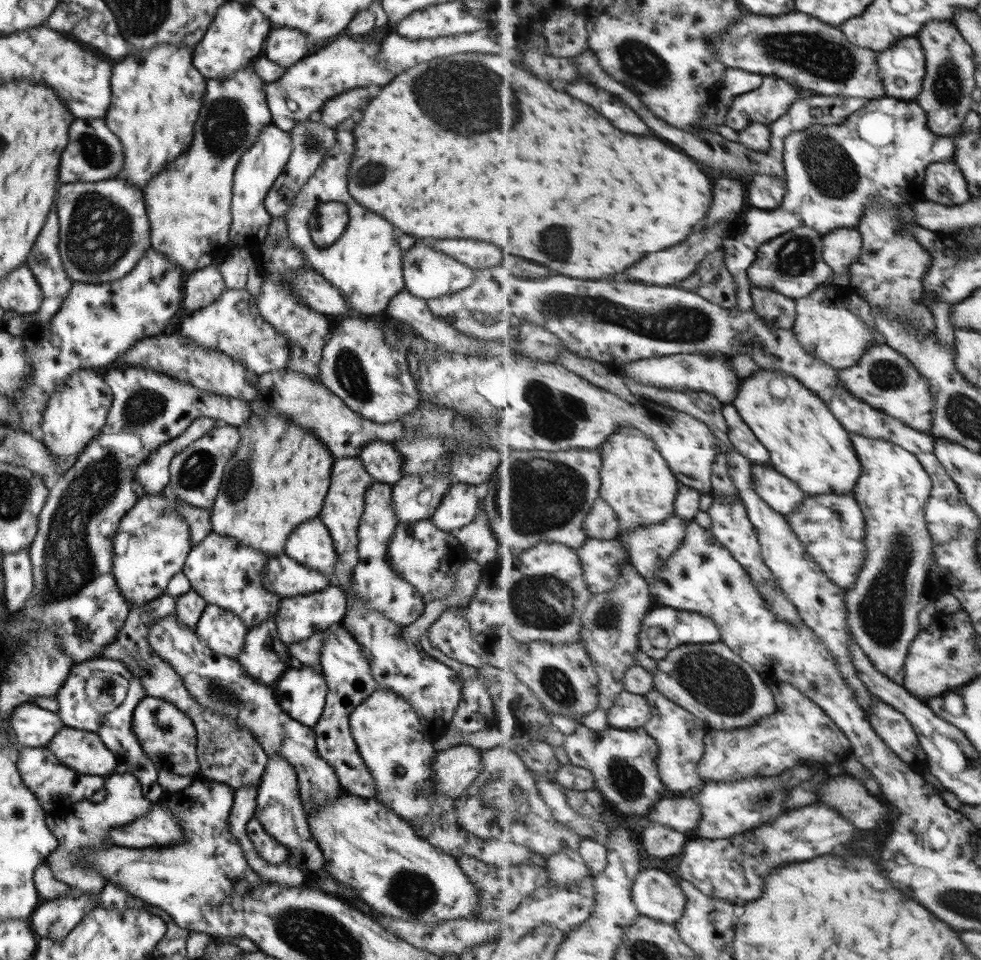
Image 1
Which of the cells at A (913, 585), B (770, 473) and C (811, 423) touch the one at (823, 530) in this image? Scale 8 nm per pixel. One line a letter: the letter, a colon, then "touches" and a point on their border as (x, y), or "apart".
A: touches (863, 540)
B: touches (797, 508)
C: touches (831, 493)

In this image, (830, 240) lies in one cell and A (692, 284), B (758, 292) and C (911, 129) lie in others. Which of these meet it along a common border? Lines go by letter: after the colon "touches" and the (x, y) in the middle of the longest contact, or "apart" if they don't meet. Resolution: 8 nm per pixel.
A: apart
B: apart
C: touches (839, 228)

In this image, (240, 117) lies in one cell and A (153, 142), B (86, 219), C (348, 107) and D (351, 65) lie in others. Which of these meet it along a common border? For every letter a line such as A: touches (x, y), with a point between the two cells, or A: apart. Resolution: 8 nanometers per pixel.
A: touches (190, 140)
B: touches (146, 217)
C: apart
D: touches (265, 102)

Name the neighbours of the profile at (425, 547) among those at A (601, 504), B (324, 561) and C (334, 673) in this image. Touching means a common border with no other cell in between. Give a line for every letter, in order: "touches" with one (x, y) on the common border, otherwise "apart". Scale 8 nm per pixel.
A: apart
B: apart
C: apart

